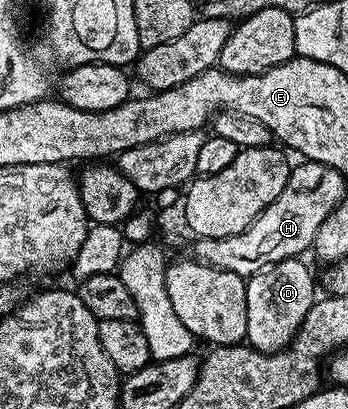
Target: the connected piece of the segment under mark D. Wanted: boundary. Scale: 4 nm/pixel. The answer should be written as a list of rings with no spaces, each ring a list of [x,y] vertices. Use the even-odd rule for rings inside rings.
[[[301,257],[286,258],[282,262],[278,262],[275,266],[267,266],[265,270],[261,270],[259,274],[252,274],[246,279],[246,299],[248,300],[248,328],[246,329],[245,341],[253,346],[255,350],[264,352],[265,354],[275,354],[277,350],[285,350],[290,345],[291,340],[296,336],[296,332],[300,328],[300,324],[304,320],[304,316],[308,316],[308,308],[312,308],[316,301],[316,293],[314,294],[314,284],[316,288],[316,278],[310,275],[308,267],[302,263]]]

